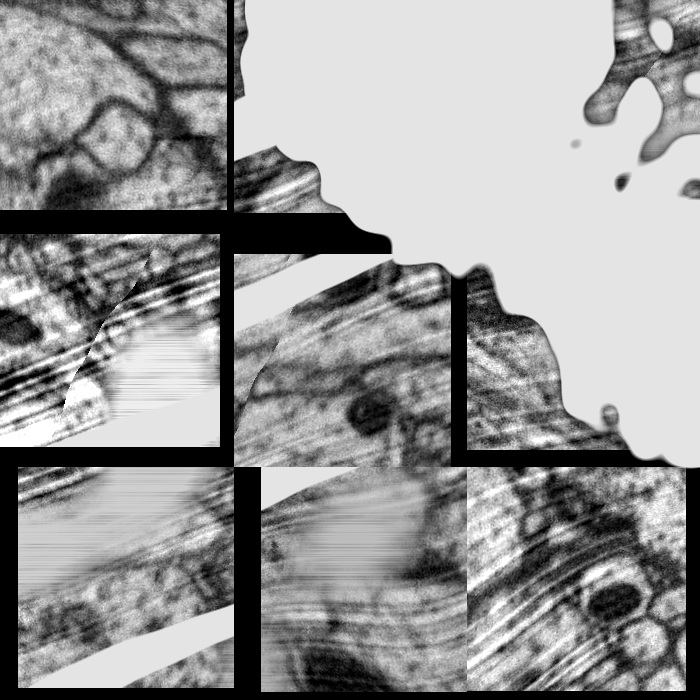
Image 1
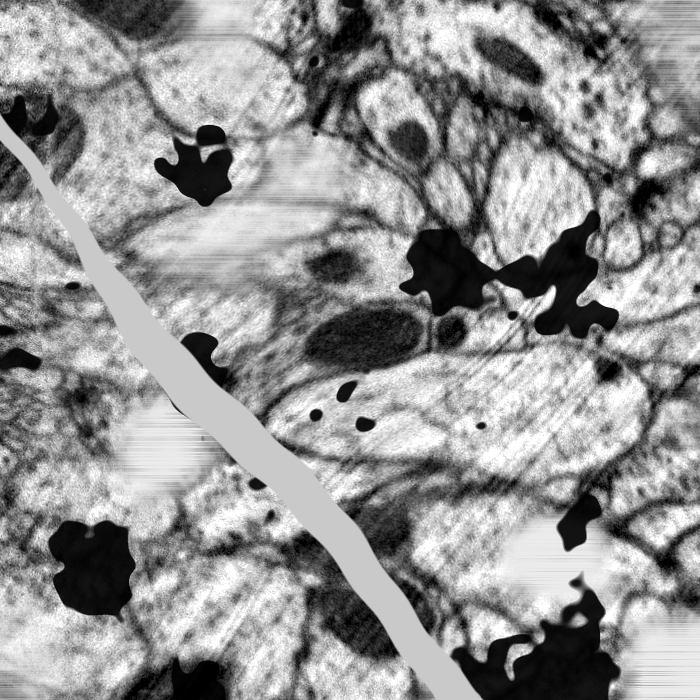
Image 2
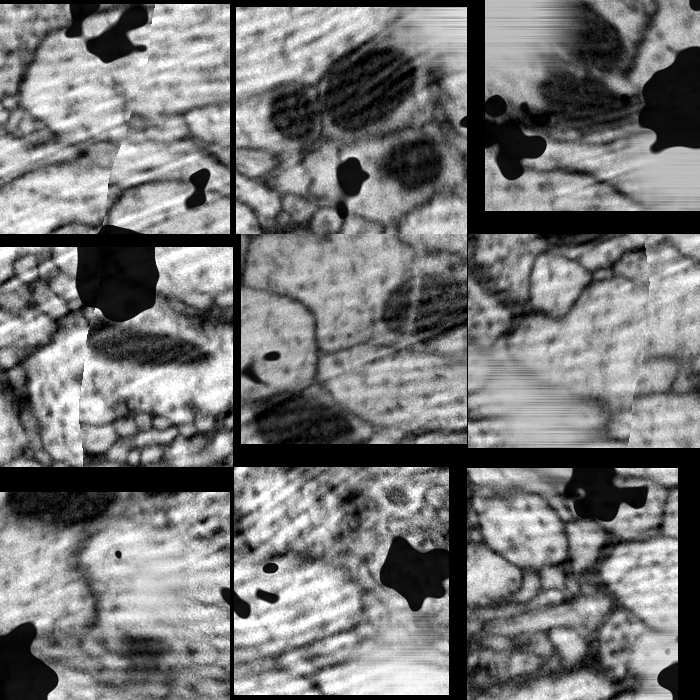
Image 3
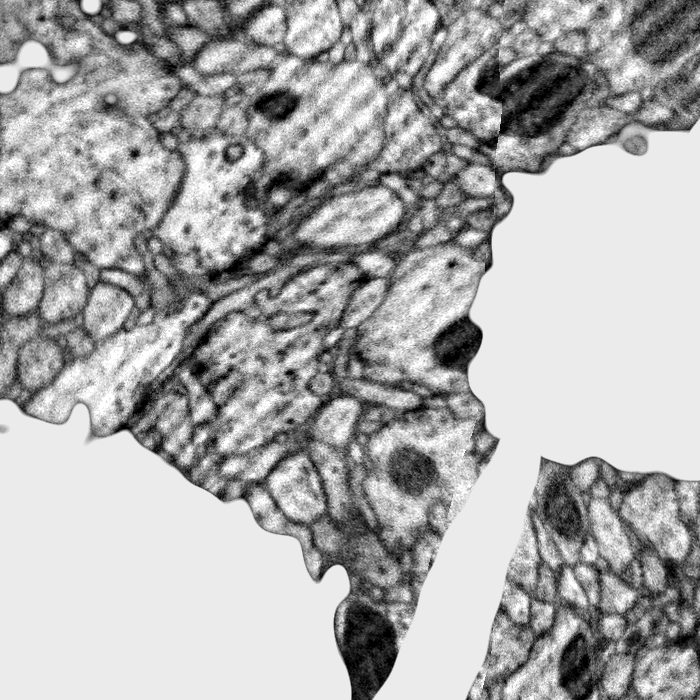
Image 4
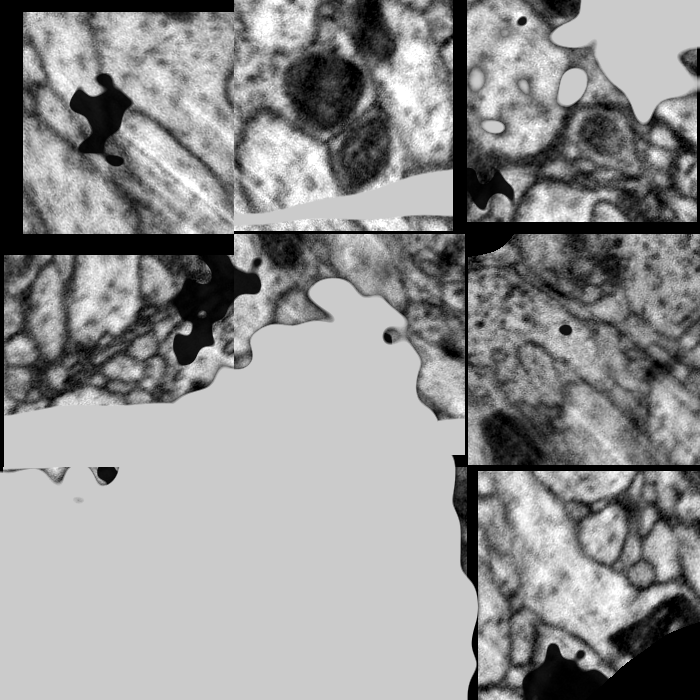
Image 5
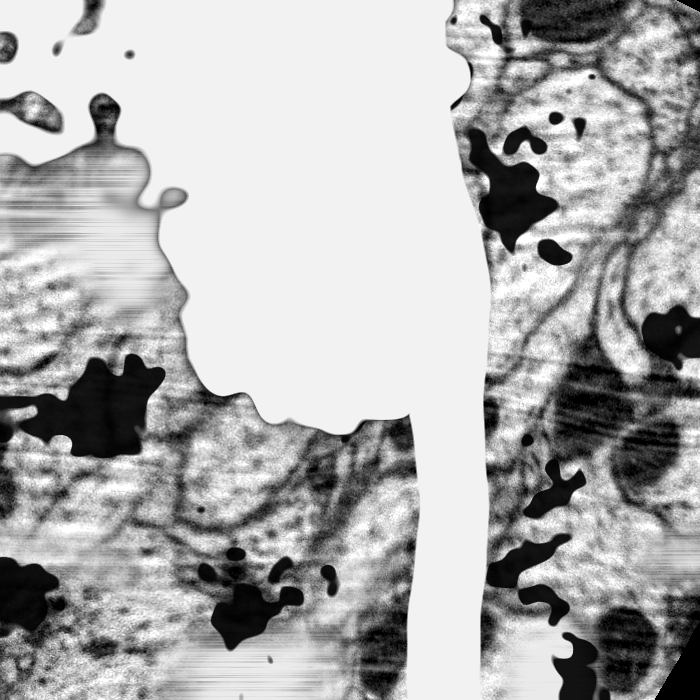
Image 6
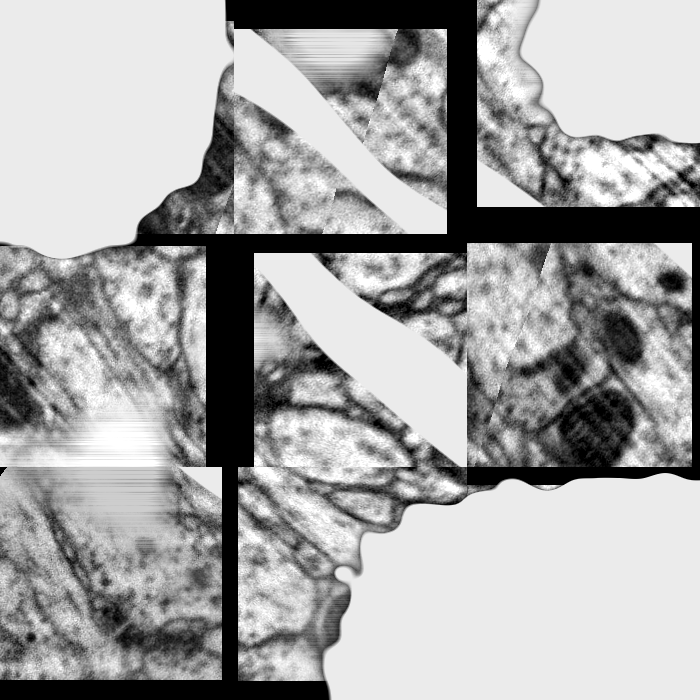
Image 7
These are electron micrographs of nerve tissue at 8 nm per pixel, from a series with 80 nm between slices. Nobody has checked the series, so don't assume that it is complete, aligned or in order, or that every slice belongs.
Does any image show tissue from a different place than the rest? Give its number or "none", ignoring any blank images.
4

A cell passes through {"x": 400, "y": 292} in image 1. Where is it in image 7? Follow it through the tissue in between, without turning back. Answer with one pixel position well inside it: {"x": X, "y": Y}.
{"x": 369, "y": 507}

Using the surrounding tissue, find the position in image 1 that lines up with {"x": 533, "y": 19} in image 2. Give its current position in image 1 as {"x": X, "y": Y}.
{"x": 49, "y": 289}

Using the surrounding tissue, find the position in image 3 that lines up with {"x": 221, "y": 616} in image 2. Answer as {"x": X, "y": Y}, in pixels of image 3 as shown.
{"x": 22, "y": 565}

